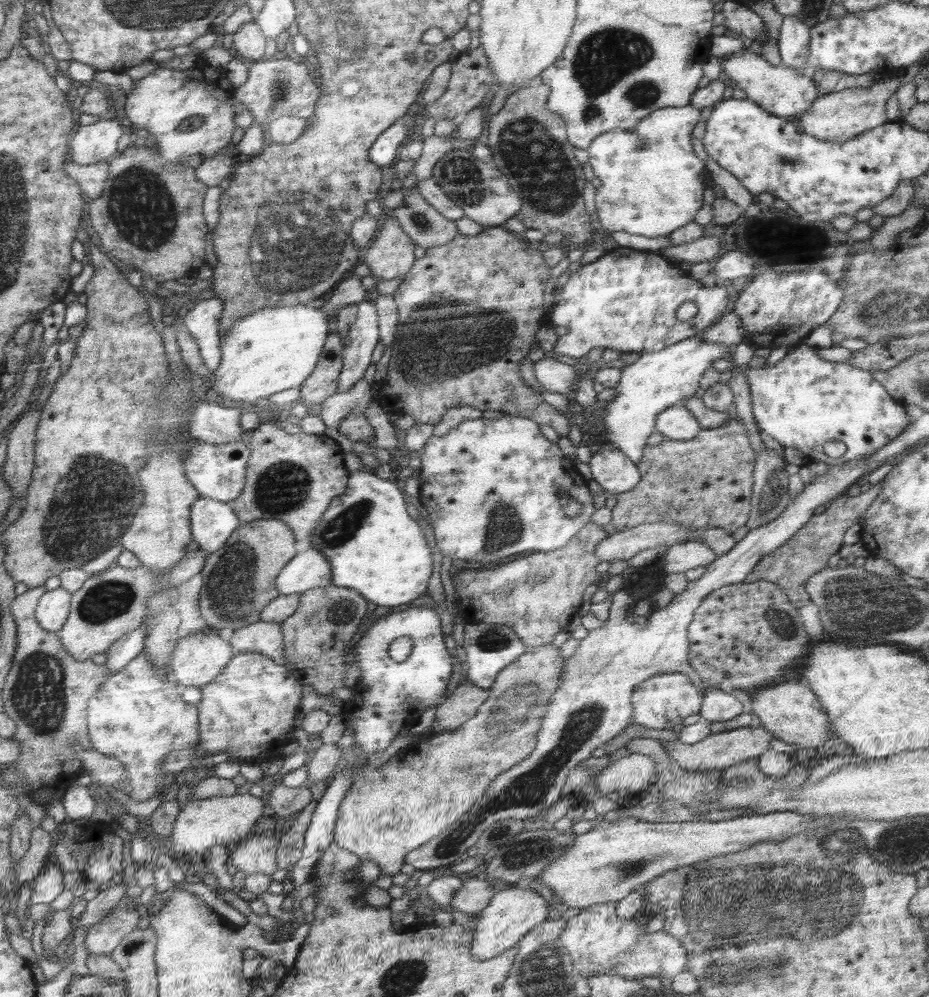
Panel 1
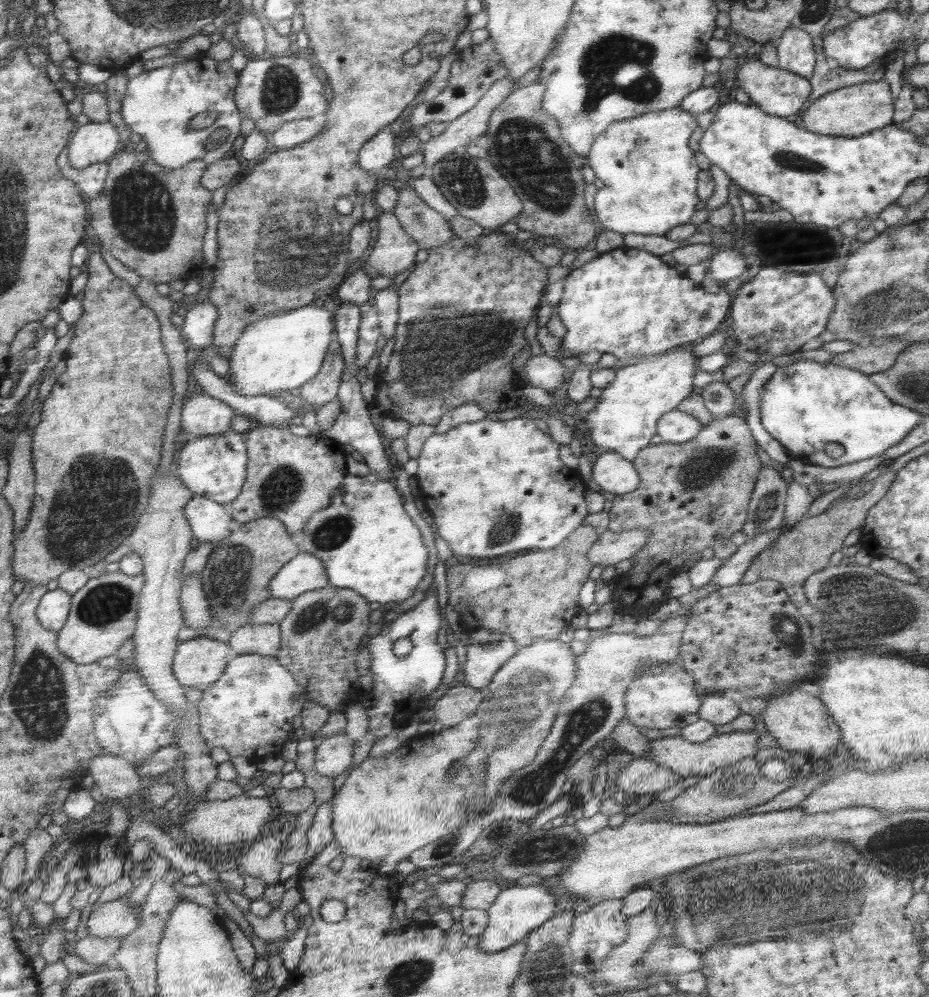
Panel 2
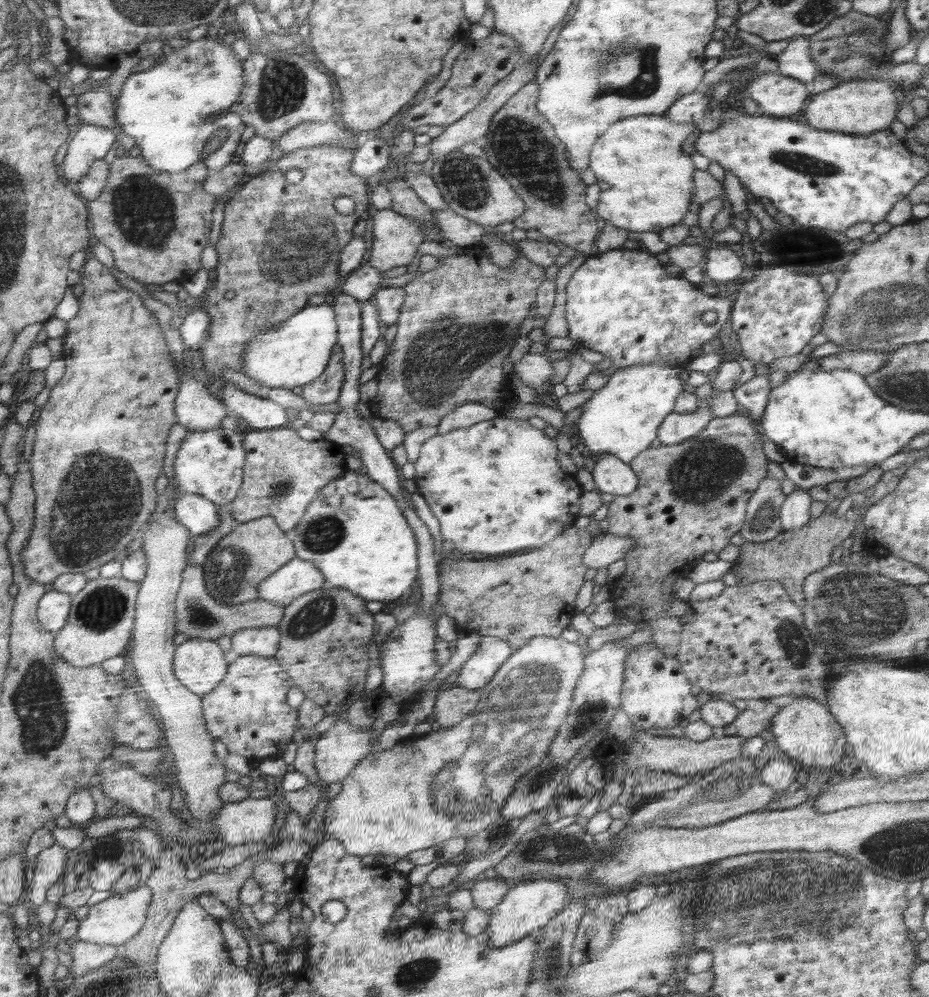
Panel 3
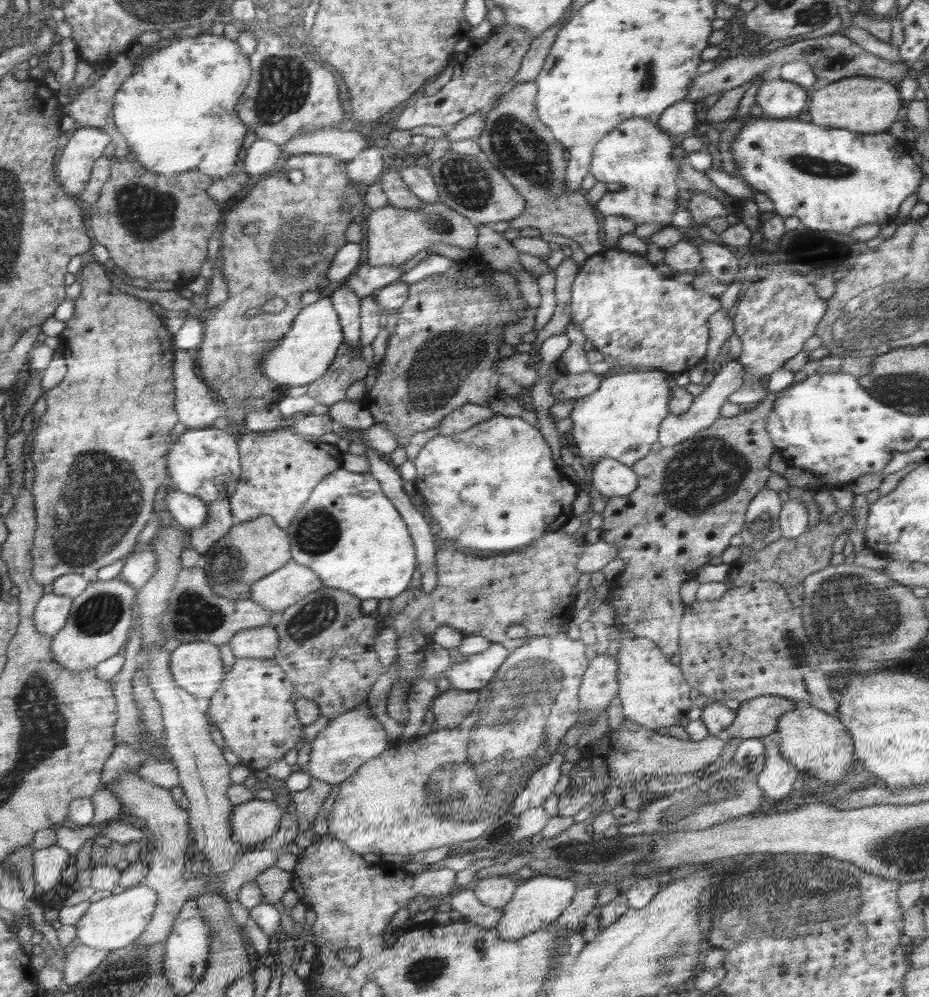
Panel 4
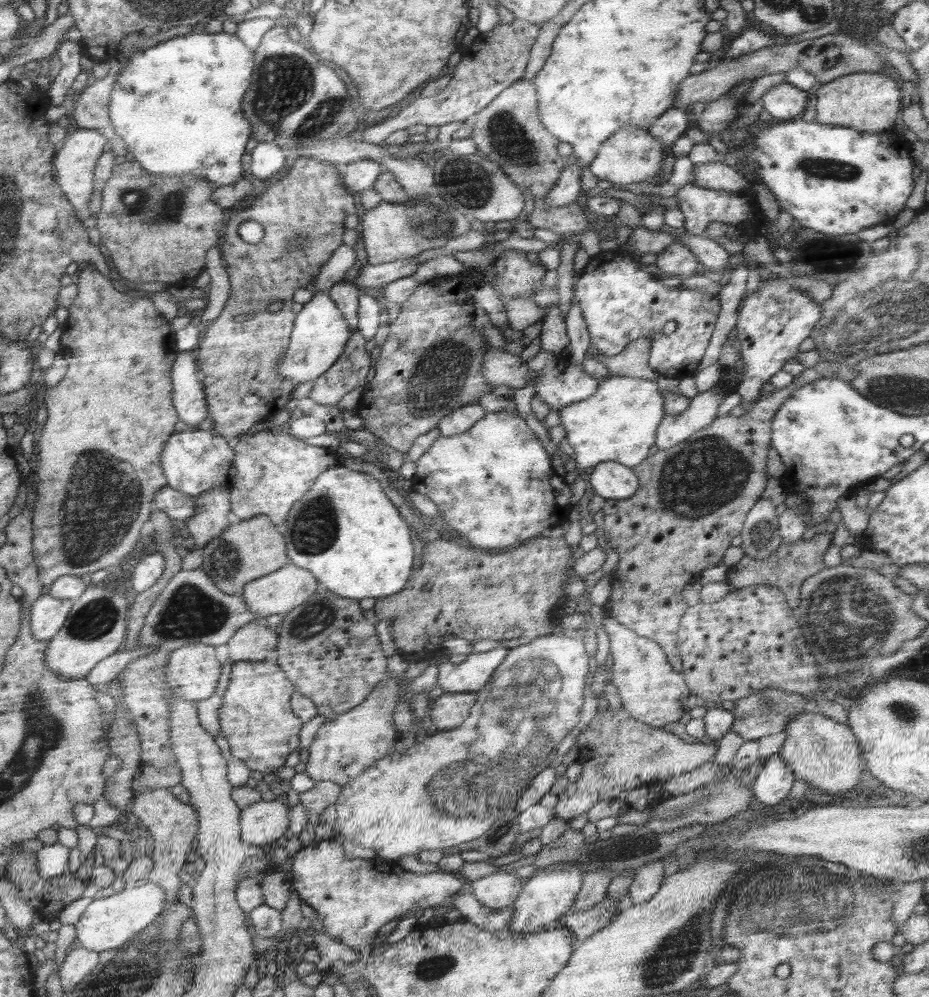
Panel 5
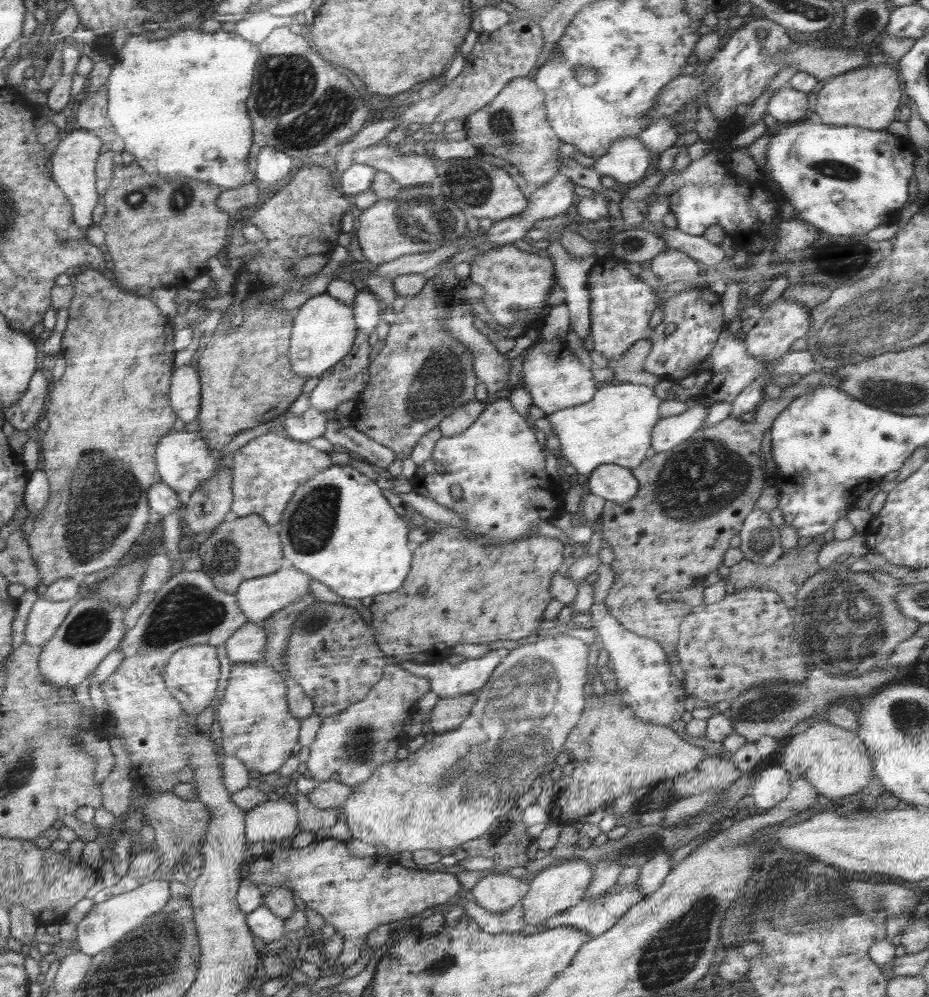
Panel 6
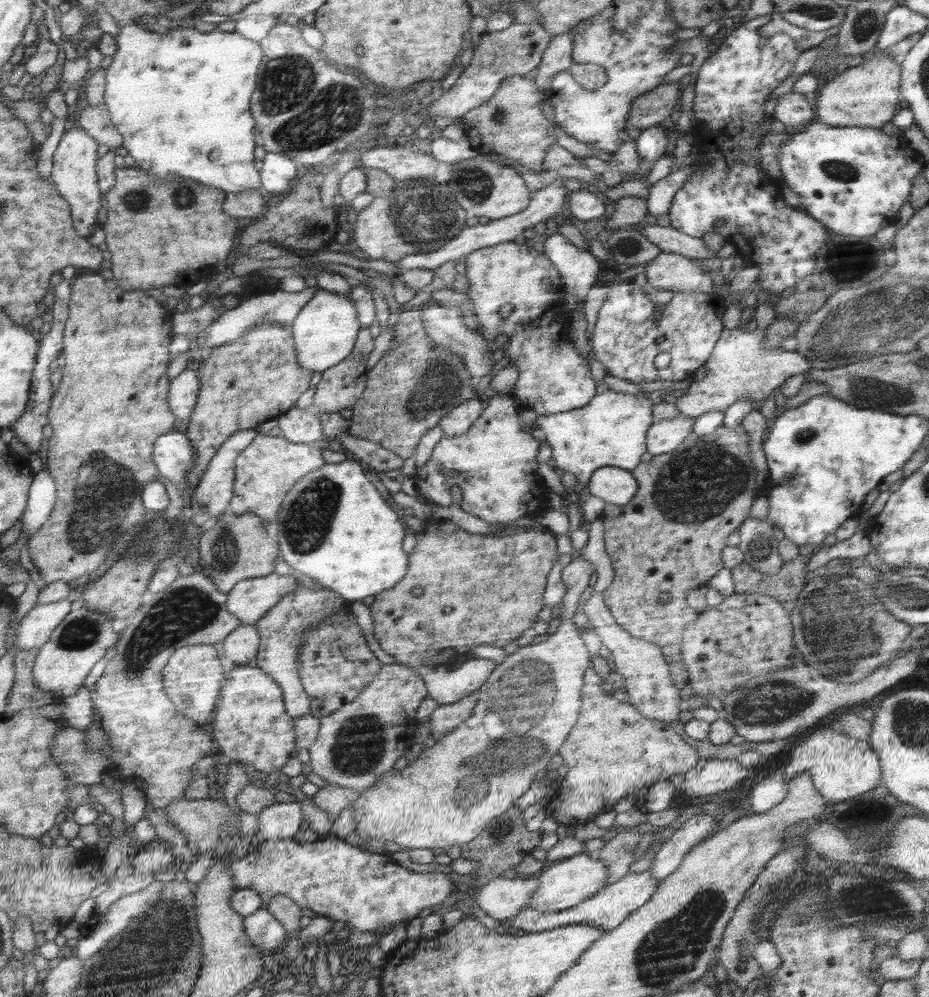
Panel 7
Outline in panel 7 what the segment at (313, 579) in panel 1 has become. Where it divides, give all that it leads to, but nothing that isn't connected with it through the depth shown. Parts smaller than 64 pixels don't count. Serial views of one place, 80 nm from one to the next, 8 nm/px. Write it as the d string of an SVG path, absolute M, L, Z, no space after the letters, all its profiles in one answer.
M275 572L262 578L240 581L234 589L226 593L229 599L226 607L239 618L242 625L253 625L300 584L295 576L280 576Z

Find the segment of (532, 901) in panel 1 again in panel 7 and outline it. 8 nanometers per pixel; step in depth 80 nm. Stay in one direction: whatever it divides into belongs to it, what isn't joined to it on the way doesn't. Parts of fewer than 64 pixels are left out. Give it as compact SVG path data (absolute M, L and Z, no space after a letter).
M587 852L558 861L553 866L544 868L536 877L539 880L539 888L532 895L528 907L542 912L572 909L574 906L592 899L605 888L605 884L609 880L606 866L600 862L596 854L591 855Z

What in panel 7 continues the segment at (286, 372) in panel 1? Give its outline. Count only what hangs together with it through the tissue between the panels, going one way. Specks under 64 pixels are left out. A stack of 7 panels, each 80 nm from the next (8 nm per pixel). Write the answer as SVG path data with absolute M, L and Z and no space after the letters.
M318 289L302 307L291 326L300 368L308 369L313 373L322 373L332 366L339 365L355 349L355 342L358 340L361 328L358 310L349 296Z

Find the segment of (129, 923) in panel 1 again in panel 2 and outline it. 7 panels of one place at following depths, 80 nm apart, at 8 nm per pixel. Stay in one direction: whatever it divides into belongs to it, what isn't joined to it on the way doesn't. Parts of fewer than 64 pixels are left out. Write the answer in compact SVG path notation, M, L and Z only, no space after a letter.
M88 935L75 945L75 955L92 965L104 965L112 961L115 952L120 948L122 938L98 938Z

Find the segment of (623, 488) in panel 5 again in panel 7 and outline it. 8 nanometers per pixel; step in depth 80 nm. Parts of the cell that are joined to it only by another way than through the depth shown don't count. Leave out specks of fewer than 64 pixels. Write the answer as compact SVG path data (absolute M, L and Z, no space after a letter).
M617 466L596 469L588 484L591 496L602 498L615 507L632 501L638 488L639 484L631 471Z

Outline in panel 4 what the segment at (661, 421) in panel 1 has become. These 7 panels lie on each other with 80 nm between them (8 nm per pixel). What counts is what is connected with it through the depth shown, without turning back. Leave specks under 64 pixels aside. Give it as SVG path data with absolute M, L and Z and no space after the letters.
M732 361L726 366L719 366L717 373L714 376L714 380L706 387L706 390L696 396L690 406L689 410L686 410L683 414L669 416L663 421L662 428L659 430L659 441L664 448L679 445L680 442L686 441L687 438L694 437L697 433L703 432L710 426L713 426L718 418L720 410L723 409L723 404L732 395L732 393L738 391L743 384L744 367L738 361Z

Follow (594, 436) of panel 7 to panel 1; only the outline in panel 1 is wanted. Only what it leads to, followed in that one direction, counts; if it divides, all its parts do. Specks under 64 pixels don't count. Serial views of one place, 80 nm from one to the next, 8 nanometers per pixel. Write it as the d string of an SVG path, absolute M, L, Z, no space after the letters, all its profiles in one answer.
M697 334L658 352L644 352L634 364L622 369L620 382L615 387L616 398L608 401L606 414L602 418L606 432L599 436L599 440L622 450L637 463L643 457L648 437L655 432L659 415L682 399L693 397L704 372L714 361L724 358L724 352L730 348L726 344L708 344L703 338L704 335Z

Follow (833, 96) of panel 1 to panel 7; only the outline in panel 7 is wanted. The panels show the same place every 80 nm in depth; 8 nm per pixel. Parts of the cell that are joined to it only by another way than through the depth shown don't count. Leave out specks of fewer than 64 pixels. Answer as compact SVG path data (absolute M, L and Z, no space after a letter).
M874 53L858 66L847 68L842 74L832 75L817 91L817 118L830 126L858 126L880 129L890 122L900 94L900 65L894 56Z

